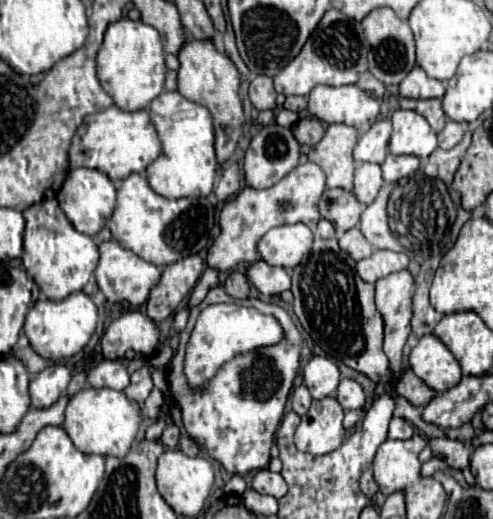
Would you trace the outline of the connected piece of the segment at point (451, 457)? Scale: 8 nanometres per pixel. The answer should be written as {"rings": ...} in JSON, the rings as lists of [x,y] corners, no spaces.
{"rings":[[[433,438],[433,440],[429,440],[429,446],[433,450],[433,456],[445,460],[451,468],[465,470],[469,466],[471,452],[467,450],[467,446],[463,442],[449,440],[449,438]]]}

